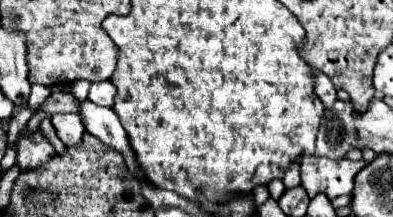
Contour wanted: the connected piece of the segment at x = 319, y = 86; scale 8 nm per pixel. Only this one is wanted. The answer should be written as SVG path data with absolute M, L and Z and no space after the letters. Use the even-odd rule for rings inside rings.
M313 67L313 77L315 77L315 83L313 83L315 95L321 99L321 103L323 103L325 107L333 105L333 101L335 101L337 97L335 97L335 87L333 87L331 79L329 79L325 73L321 73L319 69L315 69L315 67Z

